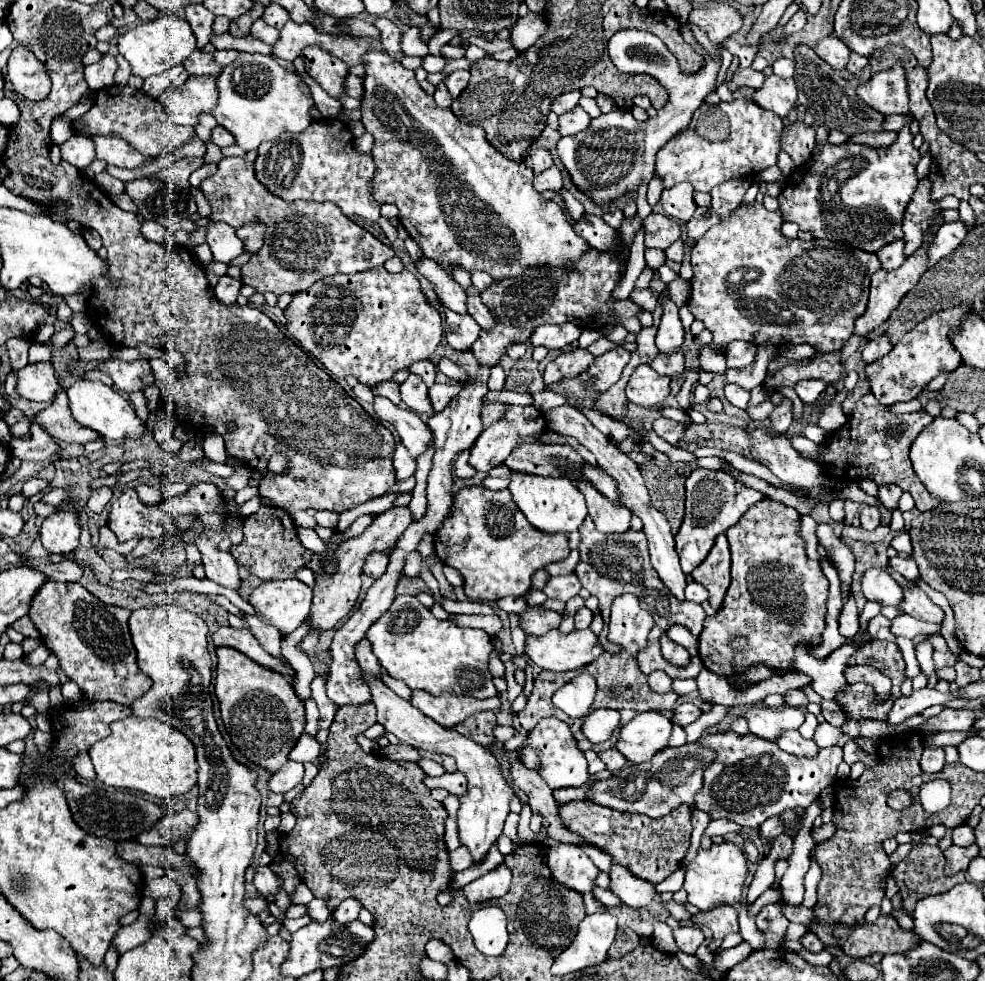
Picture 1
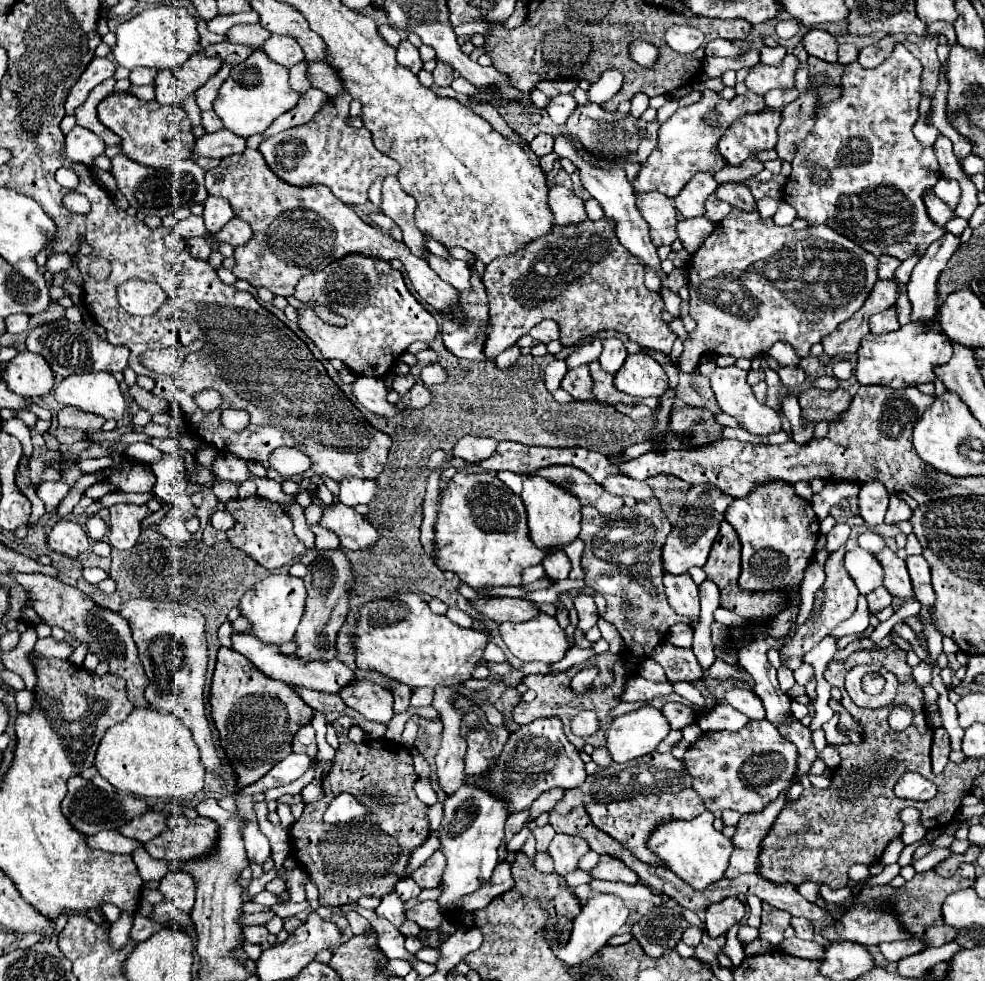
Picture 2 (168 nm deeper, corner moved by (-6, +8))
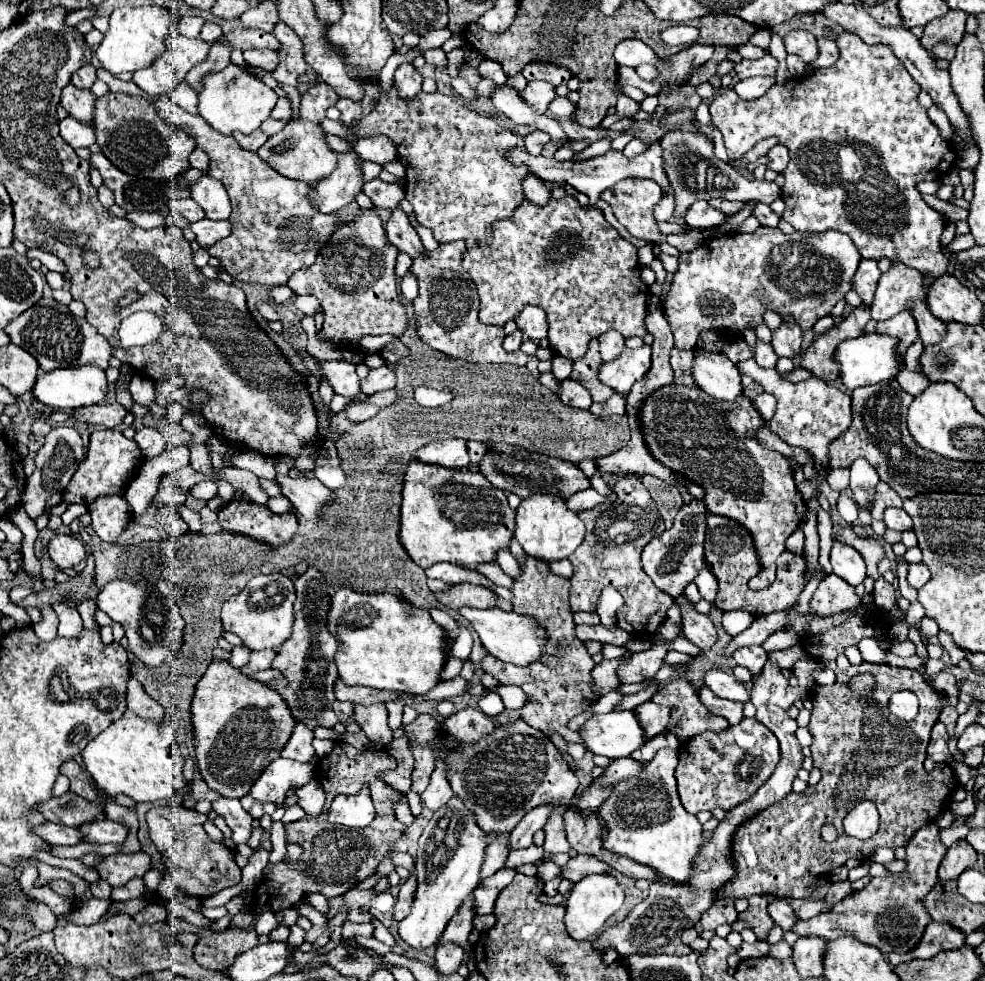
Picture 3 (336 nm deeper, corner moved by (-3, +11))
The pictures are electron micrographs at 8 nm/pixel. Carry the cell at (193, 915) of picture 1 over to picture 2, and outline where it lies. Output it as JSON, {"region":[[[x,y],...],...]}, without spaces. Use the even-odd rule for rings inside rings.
{"region":[[[175,871],[169,873],[165,879],[161,879],[159,889],[163,891],[163,895],[173,901],[177,905],[177,909],[181,913],[191,913],[193,903],[195,903],[195,883],[193,877],[185,871]]]}

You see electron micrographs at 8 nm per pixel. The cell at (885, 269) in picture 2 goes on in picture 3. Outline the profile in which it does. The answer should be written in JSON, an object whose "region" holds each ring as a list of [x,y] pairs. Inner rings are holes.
{"region":[[[862,260],[854,278],[852,278],[852,290],[858,292],[858,296],[862,298],[860,308],[870,308],[872,300],[874,300],[874,290],[876,290],[876,280],[880,278],[880,270],[876,266],[876,262],[872,260]]]}

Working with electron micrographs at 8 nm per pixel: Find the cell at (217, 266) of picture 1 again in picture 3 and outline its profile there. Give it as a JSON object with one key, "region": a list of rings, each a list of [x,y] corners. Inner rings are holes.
{"region":[[[204,218],[200,222],[190,224],[190,230],[194,232],[194,236],[196,236],[196,240],[202,248],[210,248],[214,242],[226,238],[232,228],[230,228],[228,220],[208,220],[208,218]]]}

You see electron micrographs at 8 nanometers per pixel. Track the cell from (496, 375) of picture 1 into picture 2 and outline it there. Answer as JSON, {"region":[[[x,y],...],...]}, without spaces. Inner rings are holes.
{"region":[[[513,347],[513,349],[503,351],[495,363],[499,365],[499,369],[507,369],[507,367],[511,367],[517,359],[519,359],[519,347]]]}

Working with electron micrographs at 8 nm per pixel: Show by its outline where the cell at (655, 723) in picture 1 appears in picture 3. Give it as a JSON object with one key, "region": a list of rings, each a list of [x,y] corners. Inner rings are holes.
{"region":[[[634,710],[594,714],[578,728],[578,734],[586,750],[610,760],[630,756],[646,742]]]}

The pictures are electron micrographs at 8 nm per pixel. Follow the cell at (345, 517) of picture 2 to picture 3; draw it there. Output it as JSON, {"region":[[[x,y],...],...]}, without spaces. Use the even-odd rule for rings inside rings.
{"region":[[[276,474],[274,480],[280,484],[282,494],[292,502],[298,514],[308,520],[316,520],[320,508],[328,500],[332,500],[332,492],[318,478],[306,478],[306,476],[290,478]]]}

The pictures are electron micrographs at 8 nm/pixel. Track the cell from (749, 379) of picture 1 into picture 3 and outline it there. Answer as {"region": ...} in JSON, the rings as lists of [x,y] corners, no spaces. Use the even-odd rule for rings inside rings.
{"region":[[[694,350],[692,378],[698,388],[716,400],[736,400],[742,394],[740,372],[724,354],[710,350]]]}

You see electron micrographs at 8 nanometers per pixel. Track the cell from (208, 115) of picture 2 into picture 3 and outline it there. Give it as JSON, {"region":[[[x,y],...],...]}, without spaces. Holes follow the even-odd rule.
{"region":[[[180,82],[178,88],[172,90],[170,94],[172,94],[174,102],[176,102],[180,108],[184,108],[186,112],[196,114],[196,92],[192,90],[192,86],[190,86],[188,82]]]}

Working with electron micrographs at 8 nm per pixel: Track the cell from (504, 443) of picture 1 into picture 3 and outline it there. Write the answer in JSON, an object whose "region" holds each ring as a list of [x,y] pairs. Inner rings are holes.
{"region":[[[450,438],[442,442],[430,442],[422,446],[420,450],[414,452],[414,458],[426,464],[438,464],[446,468],[464,468],[468,466],[468,450],[466,450],[466,440]]]}

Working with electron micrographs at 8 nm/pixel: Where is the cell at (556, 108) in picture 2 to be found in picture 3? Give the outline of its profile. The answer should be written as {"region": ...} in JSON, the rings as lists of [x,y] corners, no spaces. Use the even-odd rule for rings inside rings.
{"region":[[[540,80],[540,82],[528,82],[528,86],[522,92],[518,92],[518,96],[524,102],[528,102],[536,110],[536,114],[544,114],[548,110],[548,104],[554,100],[556,92],[552,84]]]}

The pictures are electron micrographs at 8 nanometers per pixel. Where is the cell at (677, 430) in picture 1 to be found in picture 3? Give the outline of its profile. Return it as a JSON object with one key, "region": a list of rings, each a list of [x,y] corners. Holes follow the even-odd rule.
{"region":[[[614,394],[614,396],[610,396],[610,398],[604,400],[604,402],[592,402],[590,412],[592,412],[594,416],[598,416],[598,418],[602,418],[602,416],[612,416],[612,414],[616,414],[616,416],[626,414],[624,396]]]}

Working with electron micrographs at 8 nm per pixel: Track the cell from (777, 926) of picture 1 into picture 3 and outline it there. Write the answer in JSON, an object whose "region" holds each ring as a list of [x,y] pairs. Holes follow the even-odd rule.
{"region":[[[752,896],[748,910],[738,916],[738,922],[736,922],[738,928],[736,930],[752,928],[754,934],[758,936],[758,940],[764,940],[774,926],[774,922],[768,916],[766,906],[768,906],[768,900],[764,896]]]}

